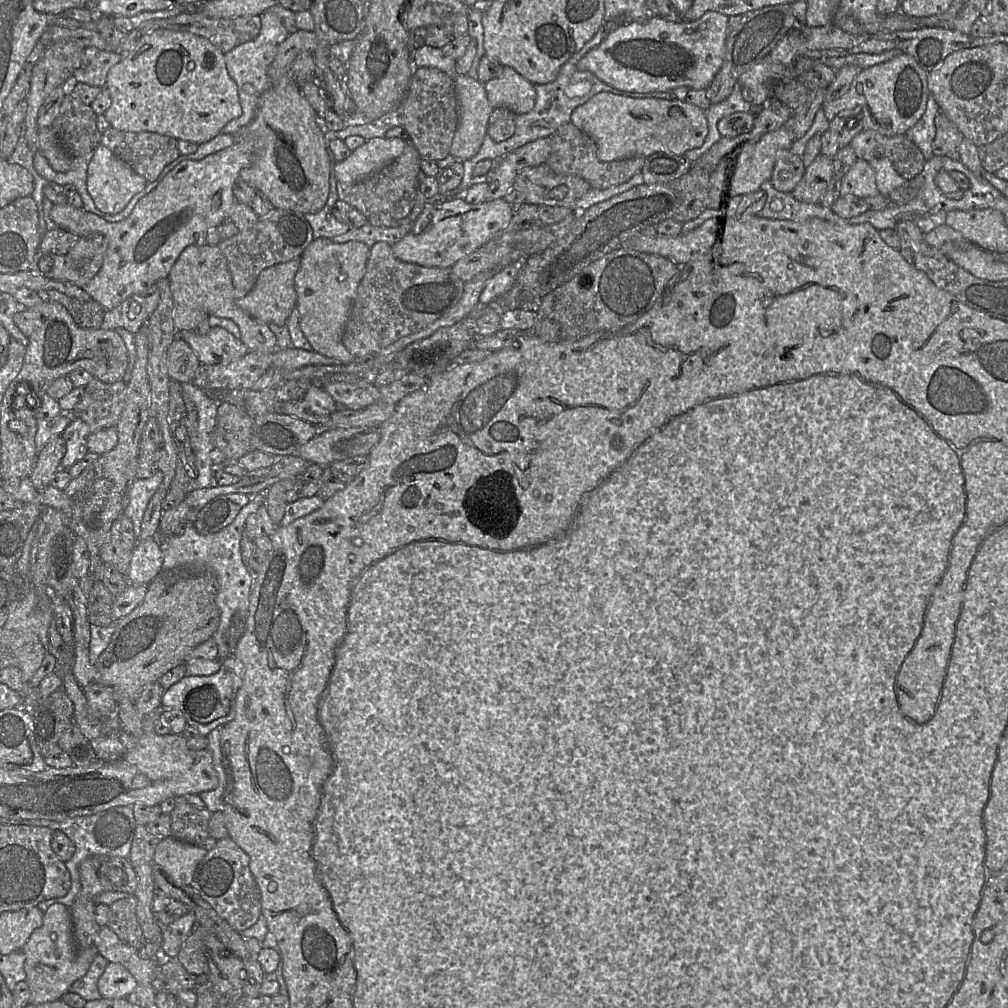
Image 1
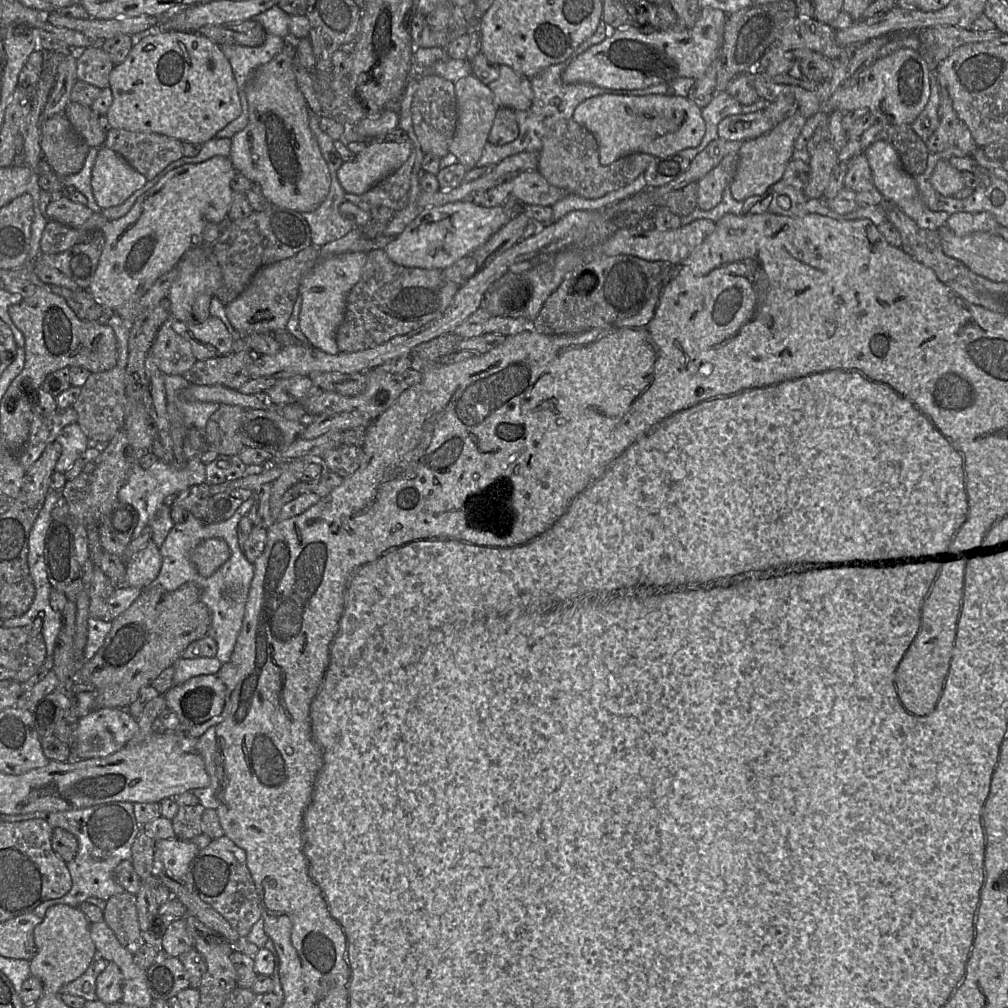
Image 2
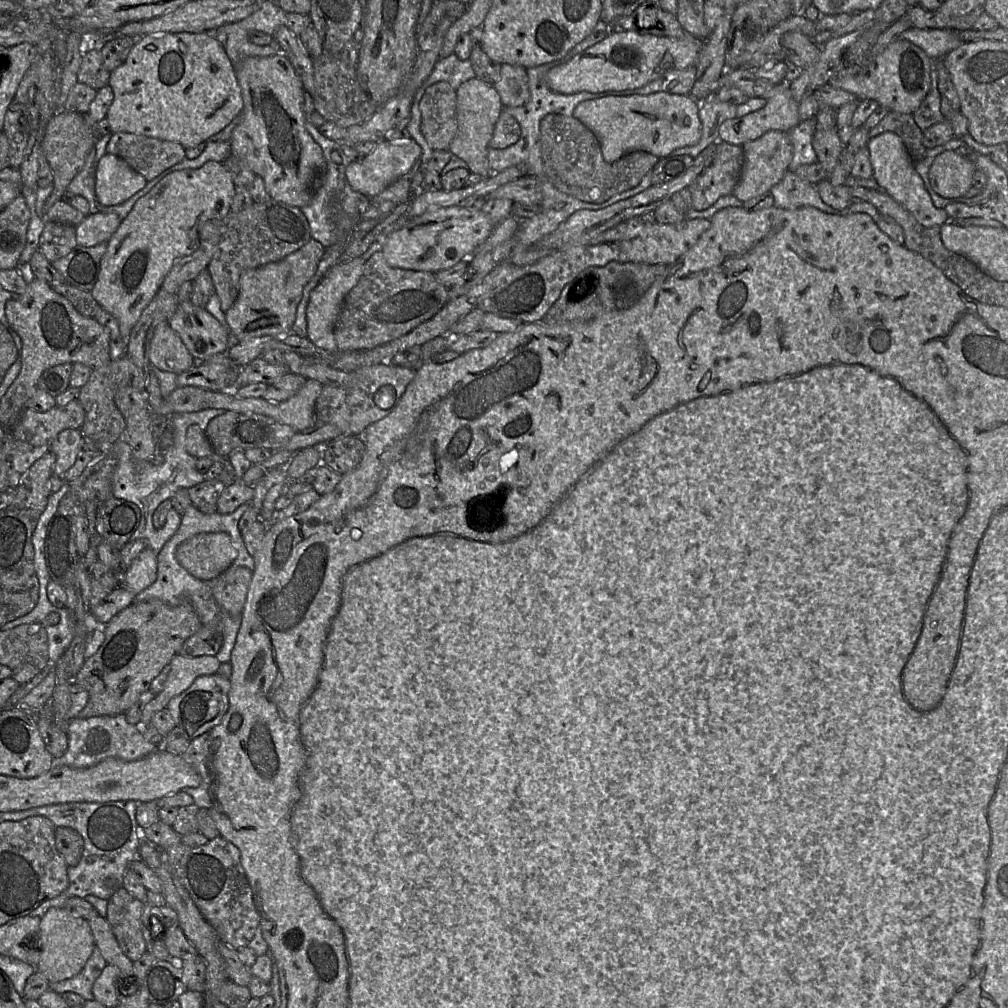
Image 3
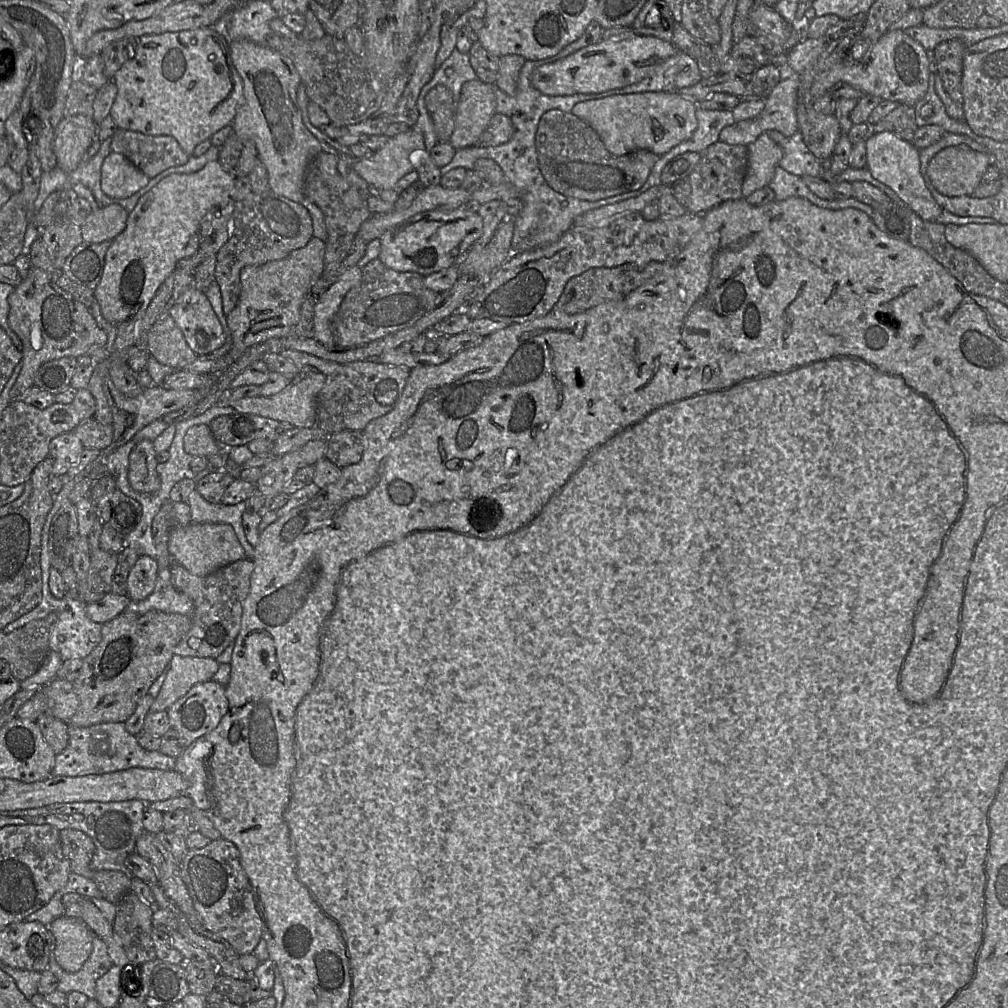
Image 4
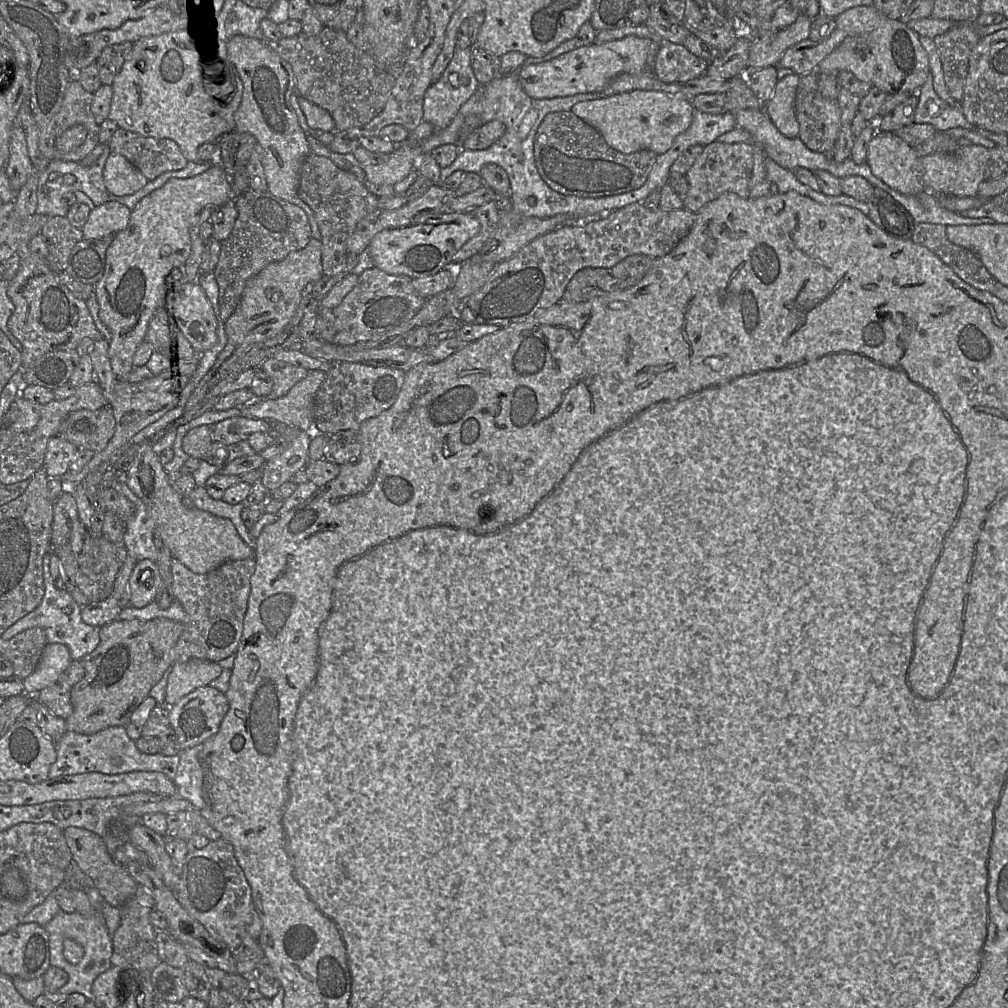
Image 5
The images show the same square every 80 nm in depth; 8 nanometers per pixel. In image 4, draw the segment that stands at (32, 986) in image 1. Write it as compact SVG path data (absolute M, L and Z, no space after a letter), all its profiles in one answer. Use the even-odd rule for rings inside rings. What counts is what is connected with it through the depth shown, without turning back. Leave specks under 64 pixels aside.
M61 916L48 926L55 939L54 955L58 965L76 973L92 952L94 933L80 918Z

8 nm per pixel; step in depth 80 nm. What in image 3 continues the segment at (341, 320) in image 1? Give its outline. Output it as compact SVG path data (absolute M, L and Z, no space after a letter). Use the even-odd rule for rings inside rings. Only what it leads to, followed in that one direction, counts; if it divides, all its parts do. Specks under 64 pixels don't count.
M361 257L340 261L332 266L318 285L310 292L306 308L307 338L317 347L329 353L340 353L334 336L334 328L341 312L345 296L358 283L365 262Z

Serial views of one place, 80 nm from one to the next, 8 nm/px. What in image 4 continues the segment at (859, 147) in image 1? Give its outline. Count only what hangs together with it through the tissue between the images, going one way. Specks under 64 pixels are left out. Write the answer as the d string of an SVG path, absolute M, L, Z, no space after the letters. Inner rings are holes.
M900 104L880 121L871 125L870 132L892 132L899 138L912 143L917 128L915 107Z

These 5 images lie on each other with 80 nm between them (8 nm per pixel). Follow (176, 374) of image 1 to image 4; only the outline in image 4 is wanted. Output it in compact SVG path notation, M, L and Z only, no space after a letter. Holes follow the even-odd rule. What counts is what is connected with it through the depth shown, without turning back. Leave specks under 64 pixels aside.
M162 315L148 333L148 353L159 363L180 370L198 355L187 344L173 318Z

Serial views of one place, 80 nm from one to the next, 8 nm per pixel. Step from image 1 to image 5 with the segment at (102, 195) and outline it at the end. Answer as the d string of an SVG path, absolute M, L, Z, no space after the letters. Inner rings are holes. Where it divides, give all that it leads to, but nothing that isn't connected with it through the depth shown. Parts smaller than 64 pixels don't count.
M110 153L103 170L106 189L116 196L134 194L149 181L124 156Z

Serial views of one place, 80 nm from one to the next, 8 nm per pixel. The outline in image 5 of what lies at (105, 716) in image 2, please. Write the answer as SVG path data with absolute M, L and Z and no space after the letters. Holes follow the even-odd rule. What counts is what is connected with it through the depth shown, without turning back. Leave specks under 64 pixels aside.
M123 726L109 727L90 735L67 731L55 742L55 748L56 761L48 773L50 779L89 772L115 775L133 771L153 771L161 772L174 781L180 761L179 754L165 756L160 752L156 754L141 752Z

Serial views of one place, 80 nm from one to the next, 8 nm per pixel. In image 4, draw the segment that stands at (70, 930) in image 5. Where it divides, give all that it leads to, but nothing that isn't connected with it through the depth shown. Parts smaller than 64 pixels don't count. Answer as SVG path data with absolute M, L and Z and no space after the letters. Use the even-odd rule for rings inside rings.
M97 936L92 942L92 952L81 969L76 973L68 973L57 963L54 955L55 939L50 952L48 969L57 977L57 989L60 992L80 992L89 1000L96 998L96 982L112 967L106 944Z

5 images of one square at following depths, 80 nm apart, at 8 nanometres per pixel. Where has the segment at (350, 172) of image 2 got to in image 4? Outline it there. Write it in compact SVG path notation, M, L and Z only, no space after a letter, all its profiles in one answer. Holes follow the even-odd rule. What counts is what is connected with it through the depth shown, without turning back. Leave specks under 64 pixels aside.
M411 128L389 138L383 147L368 157L358 159L353 167L370 186L391 190L403 176L415 169L414 161L425 151L423 134Z

